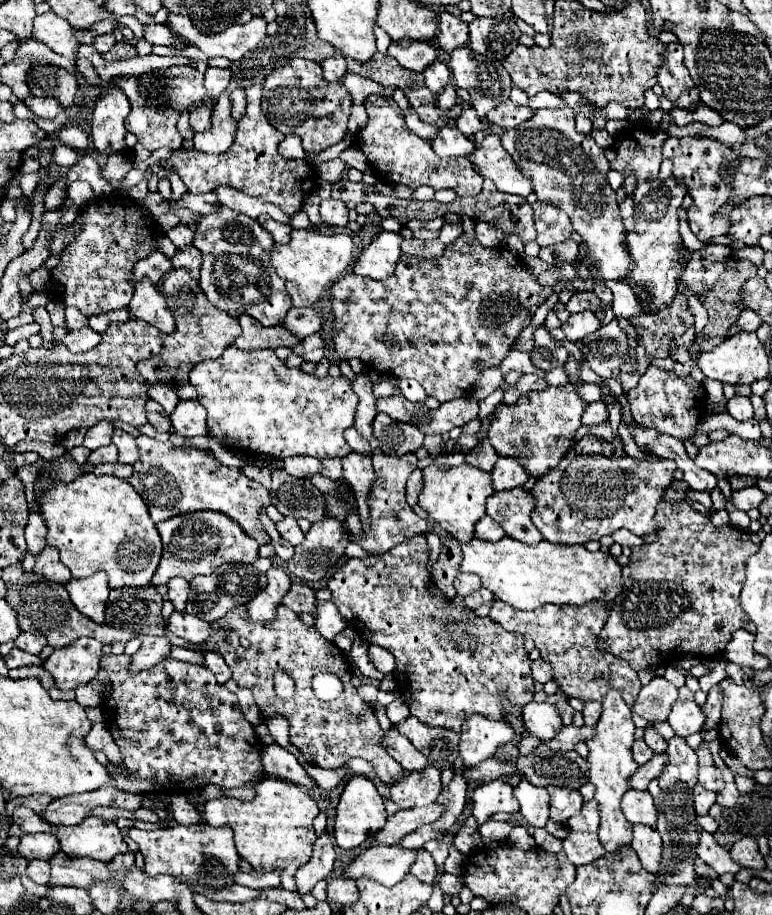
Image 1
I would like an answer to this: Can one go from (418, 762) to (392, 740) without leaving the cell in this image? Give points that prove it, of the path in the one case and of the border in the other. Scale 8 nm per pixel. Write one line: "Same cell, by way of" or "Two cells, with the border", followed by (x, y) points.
Same cell, by way of (404, 748)

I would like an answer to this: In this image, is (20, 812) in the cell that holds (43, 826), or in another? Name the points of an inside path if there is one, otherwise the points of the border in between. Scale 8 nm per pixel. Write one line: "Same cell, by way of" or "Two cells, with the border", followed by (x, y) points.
Same cell, by way of (32, 821)

